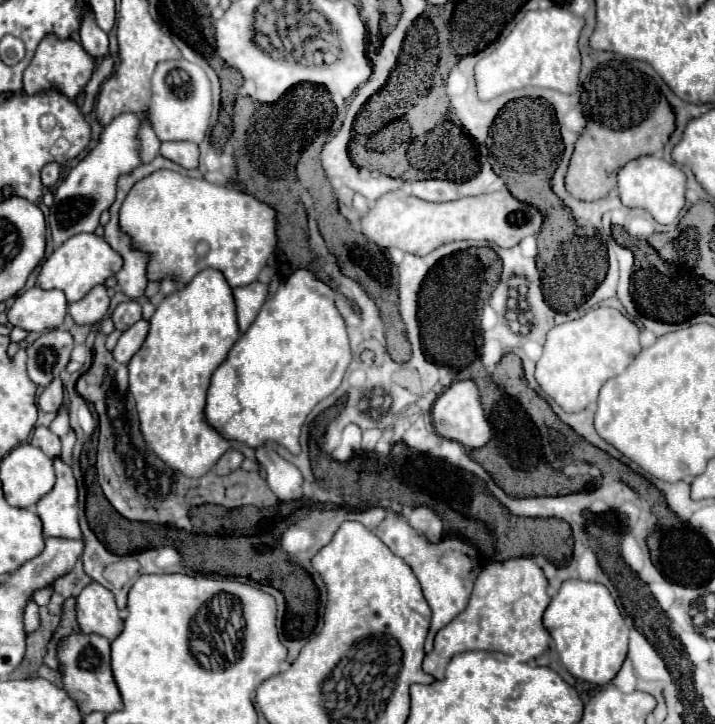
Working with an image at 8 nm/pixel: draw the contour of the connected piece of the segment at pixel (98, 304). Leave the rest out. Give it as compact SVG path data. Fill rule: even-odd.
M97 285L83 297L81 301L75 301L69 305L69 315L77 325L95 325L101 321L101 317L109 309L109 295L103 285Z

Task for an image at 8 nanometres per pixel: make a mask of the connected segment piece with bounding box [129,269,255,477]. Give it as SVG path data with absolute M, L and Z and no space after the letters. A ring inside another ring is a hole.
M217 269L199 271L187 285L183 285L181 289L177 289L161 301L149 325L151 329L143 347L129 361L129 389L137 401L143 437L147 437L147 443L151 445L151 449L155 449L155 455L167 461L167 465L171 465L173 469L187 473L189 477L205 475L229 449L237 449L247 459L255 459L251 447L239 441L227 441L217 429L211 429L203 413L211 373L227 359L231 345L235 345L235 341L239 339L235 299L223 273L219 273Z

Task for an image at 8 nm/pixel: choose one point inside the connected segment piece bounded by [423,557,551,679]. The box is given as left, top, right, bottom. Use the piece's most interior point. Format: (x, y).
(504, 614)

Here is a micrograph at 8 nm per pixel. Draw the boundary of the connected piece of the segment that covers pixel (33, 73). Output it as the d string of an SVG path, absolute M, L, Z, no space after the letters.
M49 35L39 43L31 65L25 69L23 89L27 95L37 95L37 93L53 89L53 91L65 95L69 101L75 101L77 95L83 93L83 87L89 83L93 71L95 71L93 59L85 53L81 43L77 43L75 39L61 41L61 39Z

